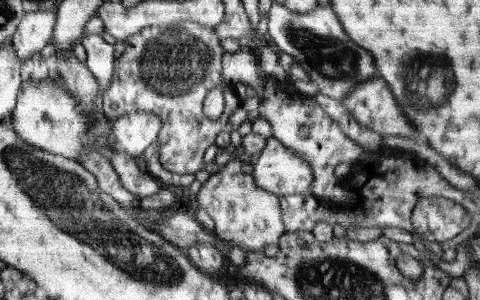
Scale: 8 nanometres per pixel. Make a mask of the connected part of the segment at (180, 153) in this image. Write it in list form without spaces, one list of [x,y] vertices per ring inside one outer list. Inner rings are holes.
[[[193,20],[180,23],[163,24],[143,28],[140,32],[124,39],[125,49],[120,57],[116,57],[110,87],[104,91],[104,116],[117,119],[135,111],[154,113],[160,117],[162,125],[157,136],[160,164],[174,174],[195,174],[204,169],[202,159],[211,145],[216,145],[216,136],[225,130],[230,116],[241,108],[242,101],[233,87],[224,84],[224,67],[221,63],[224,49],[220,47],[220,39],[216,36],[215,27],[198,24]],[[224,85],[224,110],[218,120],[210,120],[204,114],[204,100],[213,90]]]

